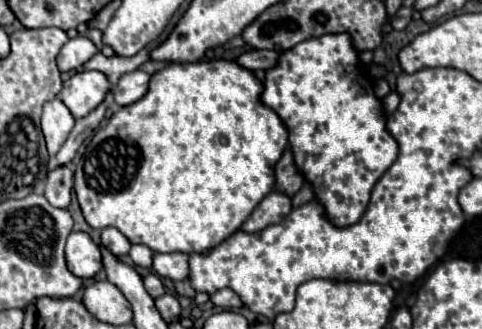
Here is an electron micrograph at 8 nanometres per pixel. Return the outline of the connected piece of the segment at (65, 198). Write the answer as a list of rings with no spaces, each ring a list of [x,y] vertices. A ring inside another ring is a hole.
[[[59,165],[47,173],[45,197],[53,207],[67,209],[71,203],[71,189],[73,189],[73,171],[67,165]]]

